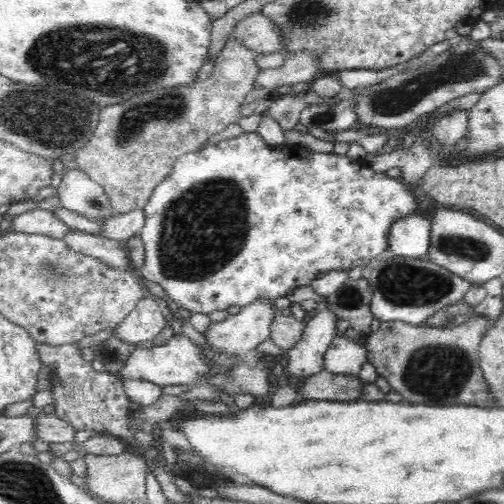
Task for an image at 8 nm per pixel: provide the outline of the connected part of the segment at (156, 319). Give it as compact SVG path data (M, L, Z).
M146 295L136 304L134 310L115 326L113 336L124 343L141 345L146 340L152 341L156 338L166 324L156 298Z

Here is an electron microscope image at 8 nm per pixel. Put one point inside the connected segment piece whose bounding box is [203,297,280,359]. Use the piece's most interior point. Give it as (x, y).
(238, 335)

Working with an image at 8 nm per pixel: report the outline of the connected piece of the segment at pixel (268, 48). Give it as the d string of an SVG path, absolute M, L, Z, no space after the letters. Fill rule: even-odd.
M259 13L244 18L231 32L231 36L260 54L278 53L283 44L283 36L276 31L275 25Z

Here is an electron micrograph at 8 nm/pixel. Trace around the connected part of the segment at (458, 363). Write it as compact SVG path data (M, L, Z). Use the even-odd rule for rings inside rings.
M475 314L470 317L464 324L459 324L454 327L436 327L436 326L412 326L411 324L404 322L391 322L383 321L380 327L376 331L371 331L365 336L366 356L368 356L368 362L373 364L378 371L379 376L383 376L389 382L391 390L398 391L403 396L403 400L412 404L429 404L429 405L453 405L453 404L467 404L478 405L481 407L494 407L498 406L496 402L491 398L491 395L487 392L487 384L483 380L483 372L481 369L479 359L479 346L482 337L486 334L487 329L492 327L495 320L488 318L488 316L482 316Z

